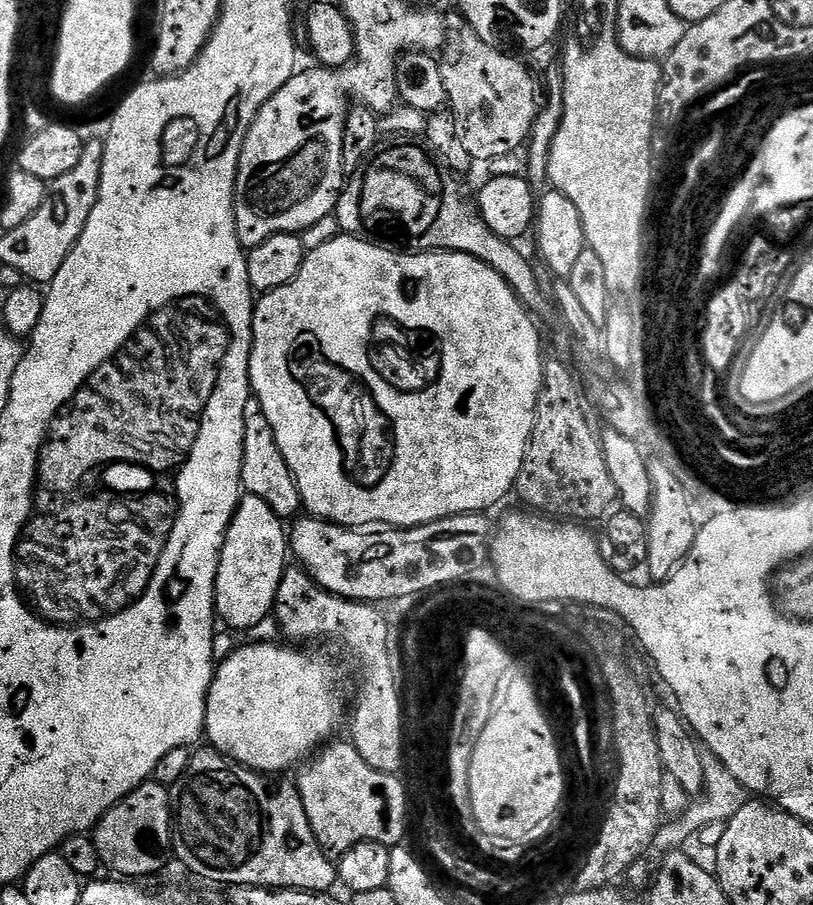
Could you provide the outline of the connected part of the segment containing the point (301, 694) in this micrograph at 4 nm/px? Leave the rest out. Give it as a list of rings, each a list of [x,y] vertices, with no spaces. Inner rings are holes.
[[[244,644],[234,649],[221,664],[219,661],[215,665],[208,691],[208,702],[224,702],[224,708],[206,706],[206,712],[222,712],[206,714],[207,743],[237,764],[265,774],[284,774],[295,764],[303,765],[317,749],[335,737],[332,735],[336,727],[346,720],[344,696],[336,685],[335,666],[320,656],[311,656],[308,652],[299,652],[296,649],[299,647],[284,644]]]

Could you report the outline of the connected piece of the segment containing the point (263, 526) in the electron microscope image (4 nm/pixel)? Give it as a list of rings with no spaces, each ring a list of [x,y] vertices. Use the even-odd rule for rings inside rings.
[[[241,495],[240,505],[232,515],[232,521],[224,535],[224,545],[220,551],[218,574],[216,575],[216,615],[232,628],[256,628],[264,619],[273,615],[276,606],[278,586],[282,582],[286,565],[290,560],[290,536],[285,521],[281,520],[262,498]]]

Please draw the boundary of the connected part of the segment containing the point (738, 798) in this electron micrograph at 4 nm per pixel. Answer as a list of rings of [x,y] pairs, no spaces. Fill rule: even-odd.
[[[698,743],[698,754],[701,755],[704,791],[693,797],[685,811],[679,816],[671,817],[661,823],[660,828],[651,839],[644,858],[651,864],[659,864],[672,852],[683,849],[686,840],[697,837],[705,826],[712,822],[722,822],[738,814],[742,806],[748,804],[750,793],[734,776],[730,773],[720,758],[705,744]]]

